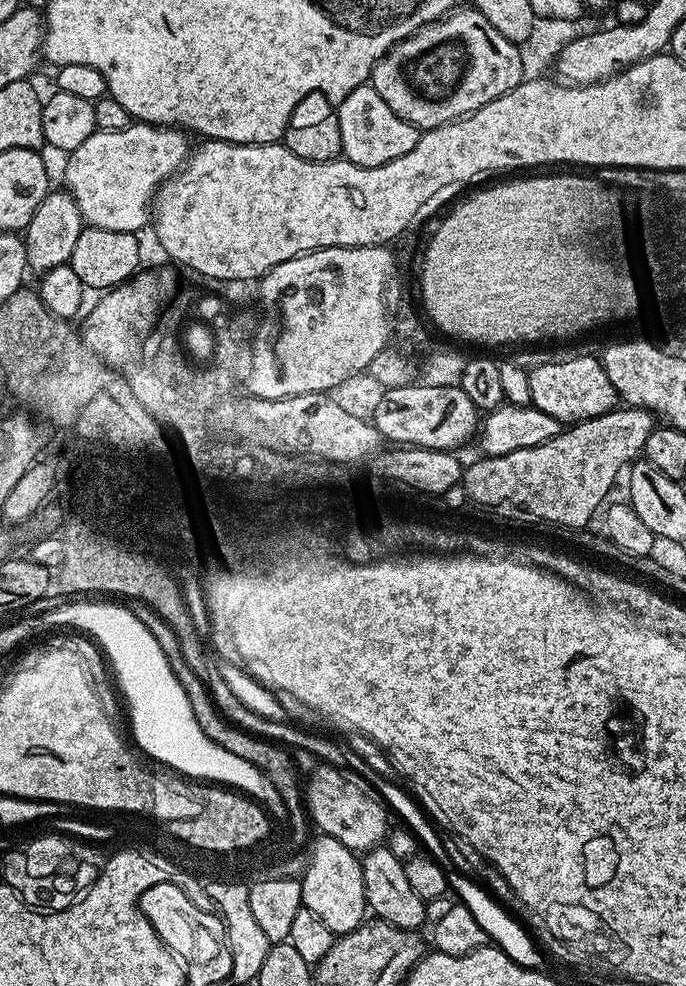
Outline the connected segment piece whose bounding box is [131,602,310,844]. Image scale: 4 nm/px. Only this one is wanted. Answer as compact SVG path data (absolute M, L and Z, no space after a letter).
M133 603L131 609L132 613L146 626L146 630L150 630L150 634L154 634L158 646L162 646L162 654L166 654L166 658L170 662L182 690L186 690L186 698L190 698L192 713L194 718L198 718L198 726L202 726L202 734L206 734L206 738L210 738L218 746L222 746L222 750L230 750L230 754L234 754L234 758L243 758L245 762L250 762L250 766L257 768L267 778L270 786L274 786L274 790L278 790L280 804L286 806L286 824L292 827L293 842L296 844L302 843L308 836L310 817L306 811L302 776L296 773L296 764L292 761L291 754L293 755L293 753L287 747L271 740L265 740L263 736L252 735L251 732L232 724L231 721L226 719L216 708L216 704L212 700L212 696L208 692L208 687L201 675L195 673L183 660L174 630L167 625L162 617L143 603Z

